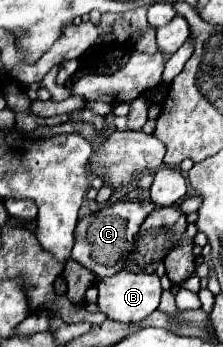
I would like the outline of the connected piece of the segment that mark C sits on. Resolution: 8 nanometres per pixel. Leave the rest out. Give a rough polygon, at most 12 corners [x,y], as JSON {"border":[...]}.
{"border":[[117,201],[79,217],[71,259],[119,273],[157,205]]}

